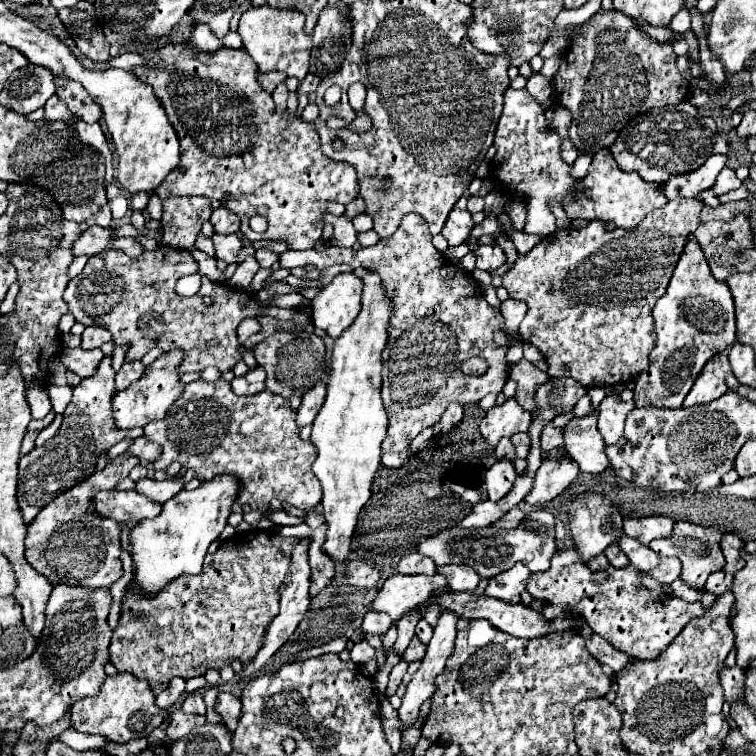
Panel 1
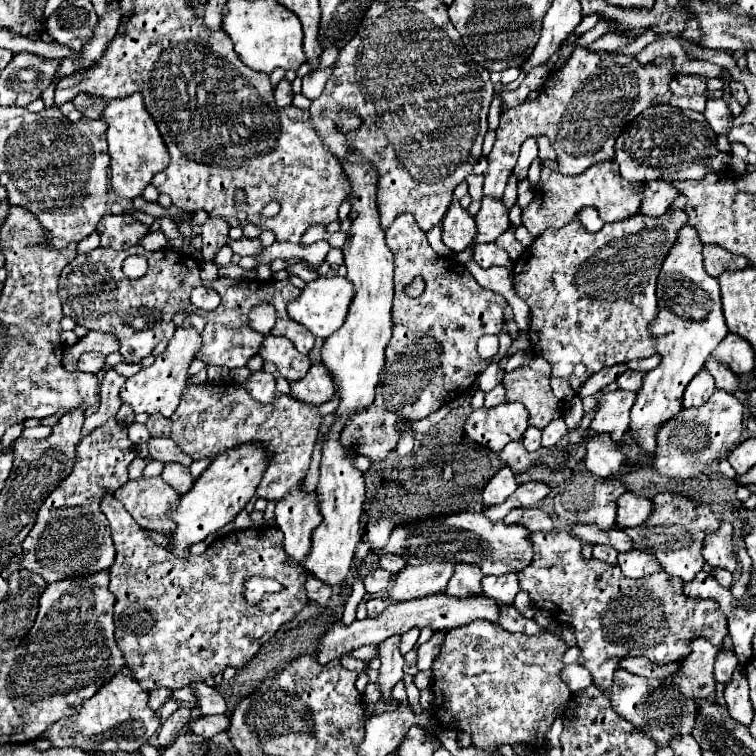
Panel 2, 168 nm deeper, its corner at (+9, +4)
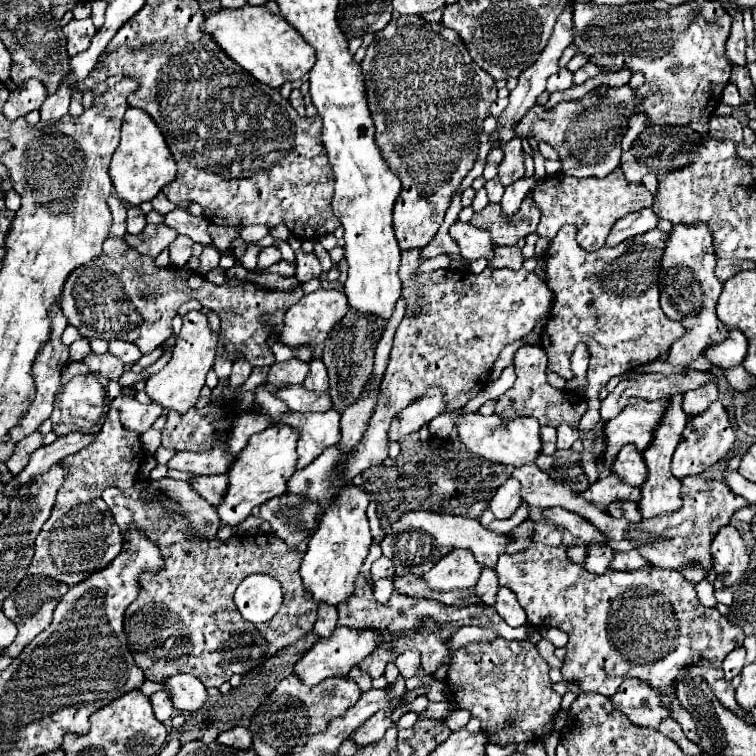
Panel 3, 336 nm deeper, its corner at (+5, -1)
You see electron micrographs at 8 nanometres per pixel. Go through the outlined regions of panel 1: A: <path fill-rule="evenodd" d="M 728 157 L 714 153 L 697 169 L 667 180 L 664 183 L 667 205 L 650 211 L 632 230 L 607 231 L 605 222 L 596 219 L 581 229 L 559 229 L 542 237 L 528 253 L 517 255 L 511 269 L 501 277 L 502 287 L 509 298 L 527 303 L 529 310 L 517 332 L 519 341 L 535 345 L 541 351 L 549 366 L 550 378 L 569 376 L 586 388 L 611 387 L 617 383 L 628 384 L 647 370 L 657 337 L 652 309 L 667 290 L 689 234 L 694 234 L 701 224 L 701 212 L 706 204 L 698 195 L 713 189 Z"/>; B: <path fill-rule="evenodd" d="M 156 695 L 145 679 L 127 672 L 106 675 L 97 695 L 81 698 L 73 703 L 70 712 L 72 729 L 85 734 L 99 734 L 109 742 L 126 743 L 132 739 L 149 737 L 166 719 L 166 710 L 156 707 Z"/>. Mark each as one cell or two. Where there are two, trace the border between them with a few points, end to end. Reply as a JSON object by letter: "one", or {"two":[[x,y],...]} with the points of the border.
{"A":{"two":[[697,197],[678,197],[668,200]]},"B":"one"}

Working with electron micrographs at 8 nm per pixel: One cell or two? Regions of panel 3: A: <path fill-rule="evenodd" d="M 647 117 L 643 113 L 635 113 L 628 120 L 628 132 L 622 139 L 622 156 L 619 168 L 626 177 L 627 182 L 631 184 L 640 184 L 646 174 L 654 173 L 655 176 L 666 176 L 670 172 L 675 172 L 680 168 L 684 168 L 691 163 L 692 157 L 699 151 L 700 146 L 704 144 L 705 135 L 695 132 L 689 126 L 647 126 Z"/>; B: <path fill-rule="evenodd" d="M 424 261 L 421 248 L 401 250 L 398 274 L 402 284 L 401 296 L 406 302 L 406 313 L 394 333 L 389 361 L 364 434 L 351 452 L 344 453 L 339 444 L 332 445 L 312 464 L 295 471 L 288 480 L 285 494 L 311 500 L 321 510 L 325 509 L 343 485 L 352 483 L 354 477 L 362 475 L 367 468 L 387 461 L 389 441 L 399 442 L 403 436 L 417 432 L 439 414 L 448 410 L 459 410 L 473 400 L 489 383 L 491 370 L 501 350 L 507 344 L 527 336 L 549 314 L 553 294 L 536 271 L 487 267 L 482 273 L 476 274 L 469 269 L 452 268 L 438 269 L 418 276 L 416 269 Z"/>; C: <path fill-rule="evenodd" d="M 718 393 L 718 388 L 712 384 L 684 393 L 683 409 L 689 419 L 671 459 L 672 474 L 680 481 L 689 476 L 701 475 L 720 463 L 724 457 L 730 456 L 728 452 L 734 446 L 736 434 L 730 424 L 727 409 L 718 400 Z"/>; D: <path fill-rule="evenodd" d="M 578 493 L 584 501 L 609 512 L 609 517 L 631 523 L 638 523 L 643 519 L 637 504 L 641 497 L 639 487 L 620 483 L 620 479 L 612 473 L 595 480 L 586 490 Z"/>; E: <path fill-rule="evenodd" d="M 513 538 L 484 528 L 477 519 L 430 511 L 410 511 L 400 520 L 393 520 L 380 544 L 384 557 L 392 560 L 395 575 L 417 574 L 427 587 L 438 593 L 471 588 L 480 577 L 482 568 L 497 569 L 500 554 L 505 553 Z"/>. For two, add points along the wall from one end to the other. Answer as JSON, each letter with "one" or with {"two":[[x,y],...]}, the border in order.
{"A":{"two":[[647,126],[633,140],[631,146],[622,153]]},"B":{"two":[[448,409],[442,394],[432,387],[391,420],[387,432],[389,440]]},"C":{"two":[[717,400],[704,411],[689,417]]},"D":{"two":[[636,502],[632,500],[613,502],[607,510]]},"E":{"two":[[483,566],[475,560],[467,549],[456,548],[444,555],[421,577]]}}

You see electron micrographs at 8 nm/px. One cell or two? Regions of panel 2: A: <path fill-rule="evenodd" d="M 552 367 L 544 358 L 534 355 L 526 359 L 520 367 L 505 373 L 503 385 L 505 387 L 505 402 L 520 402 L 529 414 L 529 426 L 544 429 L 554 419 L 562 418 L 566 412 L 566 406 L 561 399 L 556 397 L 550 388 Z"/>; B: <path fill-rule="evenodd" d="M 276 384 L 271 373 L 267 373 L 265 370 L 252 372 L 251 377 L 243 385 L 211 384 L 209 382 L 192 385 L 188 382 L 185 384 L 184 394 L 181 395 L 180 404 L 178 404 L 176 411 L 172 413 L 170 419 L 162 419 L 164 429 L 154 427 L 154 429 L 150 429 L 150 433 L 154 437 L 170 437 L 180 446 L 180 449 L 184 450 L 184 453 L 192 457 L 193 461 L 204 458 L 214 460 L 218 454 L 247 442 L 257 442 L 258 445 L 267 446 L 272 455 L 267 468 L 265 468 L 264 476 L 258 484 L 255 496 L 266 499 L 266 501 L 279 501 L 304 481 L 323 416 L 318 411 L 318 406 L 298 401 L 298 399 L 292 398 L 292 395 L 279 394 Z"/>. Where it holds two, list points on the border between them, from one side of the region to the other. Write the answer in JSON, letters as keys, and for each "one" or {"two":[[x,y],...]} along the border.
{"A":"one","B":{"two":[[243,385],[243,388],[253,398],[264,403],[271,402],[278,393]]}}

